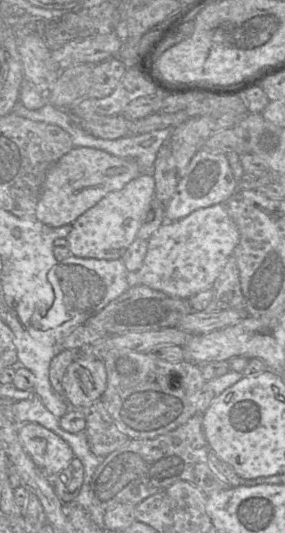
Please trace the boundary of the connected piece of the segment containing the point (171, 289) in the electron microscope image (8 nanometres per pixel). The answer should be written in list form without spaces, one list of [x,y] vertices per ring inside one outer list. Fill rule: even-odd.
[[[225,204],[197,209],[176,221],[165,221],[147,240],[146,255],[137,271],[140,282],[171,297],[189,300],[213,285],[239,240],[238,228]]]

